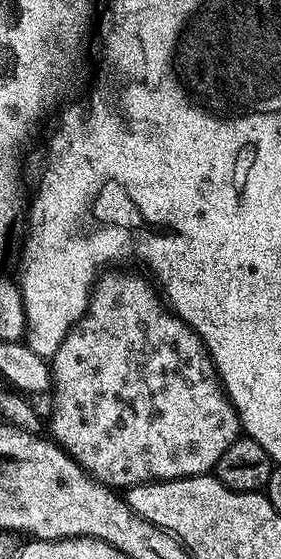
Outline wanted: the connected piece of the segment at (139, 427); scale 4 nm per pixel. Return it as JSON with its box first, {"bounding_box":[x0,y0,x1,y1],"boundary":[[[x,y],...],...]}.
{"bounding_box":[49,272,241,490],"boundary":[[[111,272],[108,276],[100,275],[96,279],[93,287],[89,292],[89,299],[86,302],[86,311],[78,318],[78,323],[68,332],[67,337],[61,342],[61,346],[55,351],[54,356],[50,357],[49,367],[51,370],[51,385],[55,390],[55,397],[51,400],[51,433],[50,439],[58,444],[84,472],[93,480],[99,481],[100,484],[106,484],[115,490],[126,490],[133,487],[134,484],[149,484],[157,480],[182,480],[184,476],[202,476],[210,473],[214,469],[215,463],[221,458],[221,454],[225,454],[225,450],[233,443],[241,432],[239,422],[239,414],[235,411],[234,404],[231,403],[230,397],[227,396],[226,389],[223,388],[223,382],[219,378],[219,373],[216,371],[215,363],[211,360],[211,356],[207,353],[207,348],[203,344],[203,339],[191,329],[187,323],[179,316],[176,316],[174,311],[165,303],[164,297],[161,295],[160,289],[154,283],[150,284],[143,276],[130,276],[127,272]]]}

